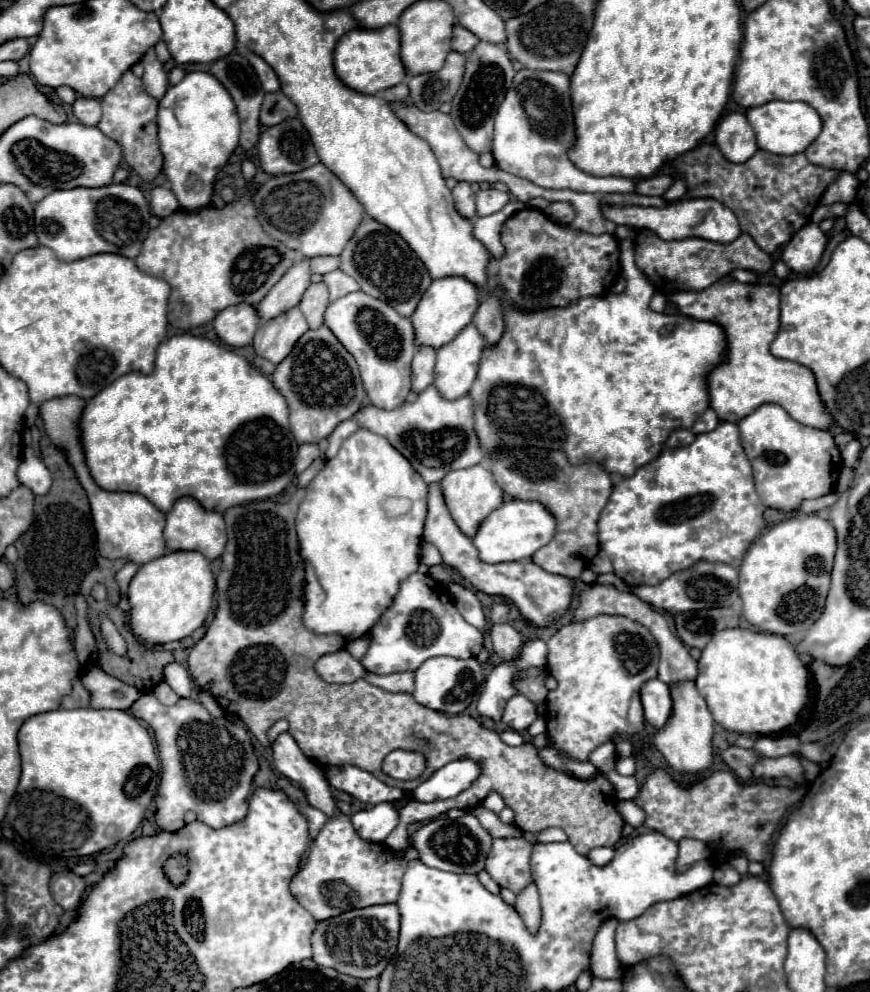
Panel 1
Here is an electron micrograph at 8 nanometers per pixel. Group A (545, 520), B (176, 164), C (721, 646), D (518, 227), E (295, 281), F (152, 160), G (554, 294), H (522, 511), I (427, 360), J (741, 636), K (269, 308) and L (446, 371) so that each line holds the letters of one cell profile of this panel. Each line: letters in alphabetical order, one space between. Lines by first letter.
A H
B
C J
D G
E K
F
I
L

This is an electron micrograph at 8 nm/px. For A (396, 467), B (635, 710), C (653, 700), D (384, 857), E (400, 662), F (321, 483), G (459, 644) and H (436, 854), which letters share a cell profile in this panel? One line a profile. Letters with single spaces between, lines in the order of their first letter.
A F
B
C
D
E G
H

